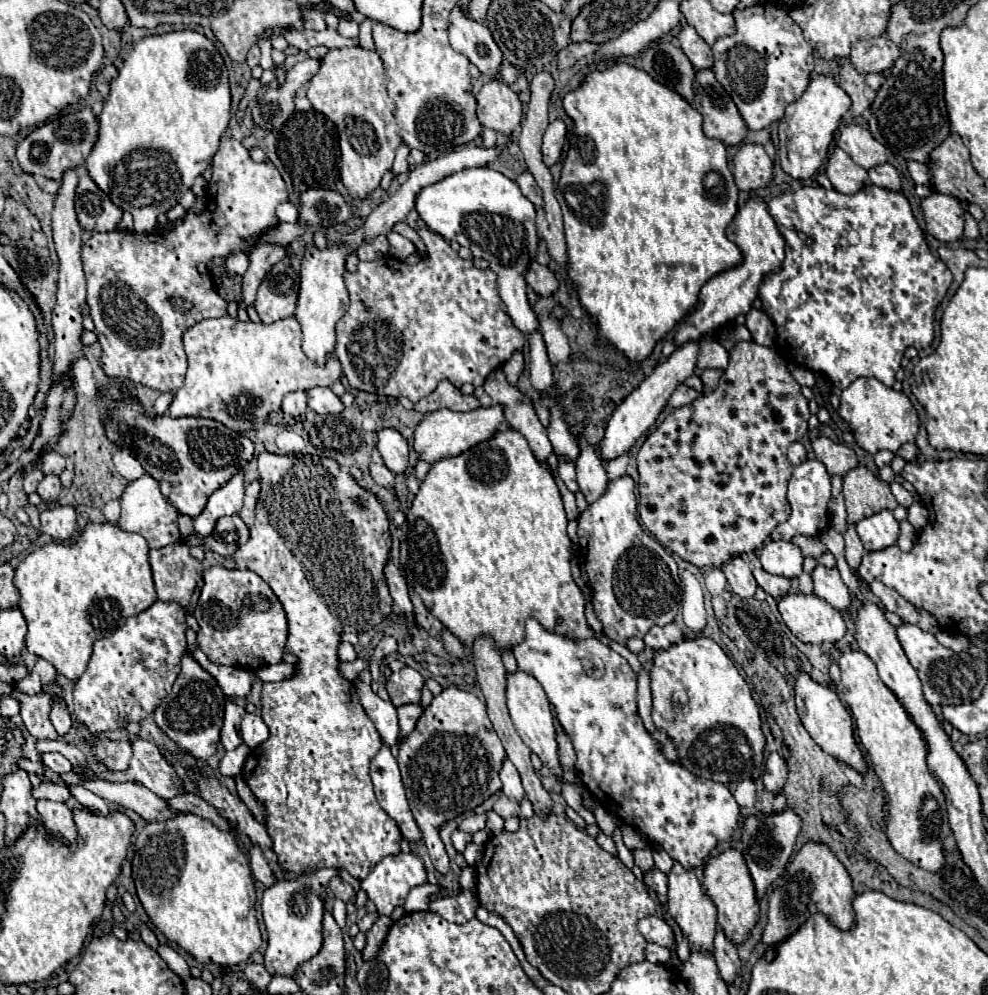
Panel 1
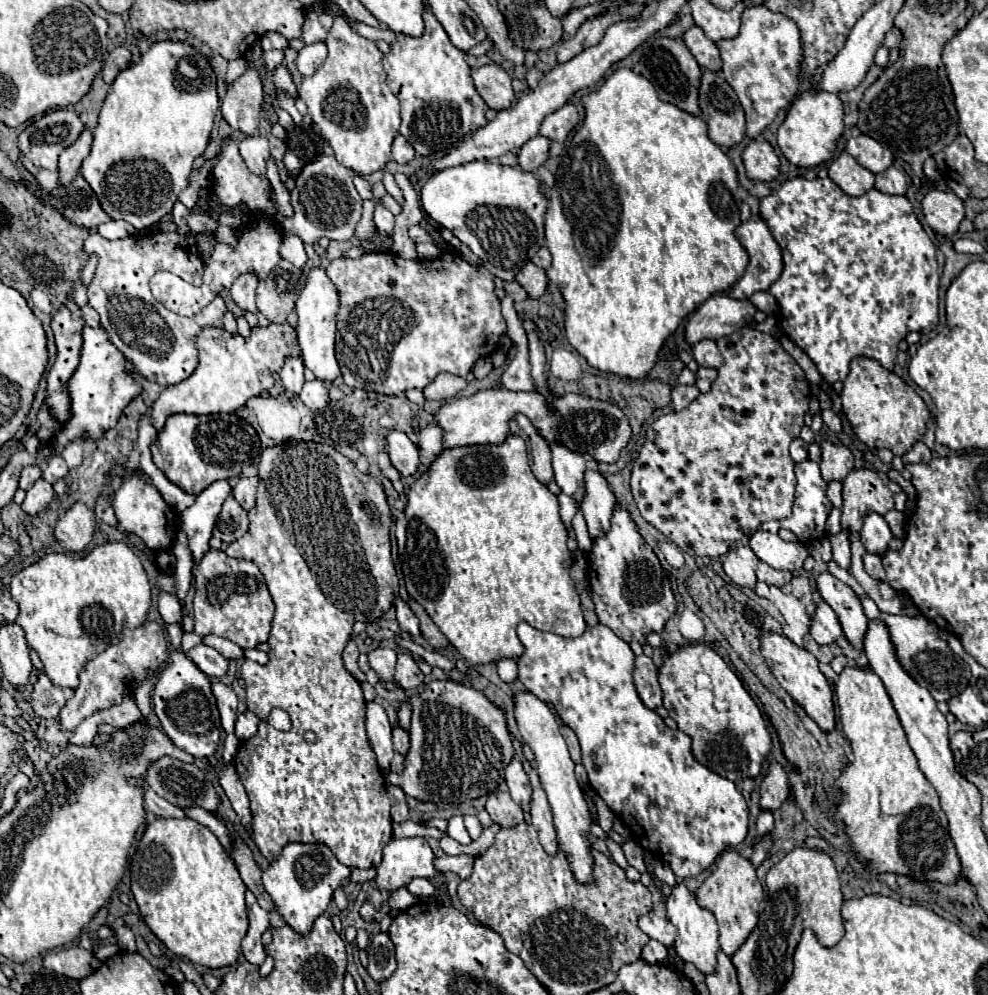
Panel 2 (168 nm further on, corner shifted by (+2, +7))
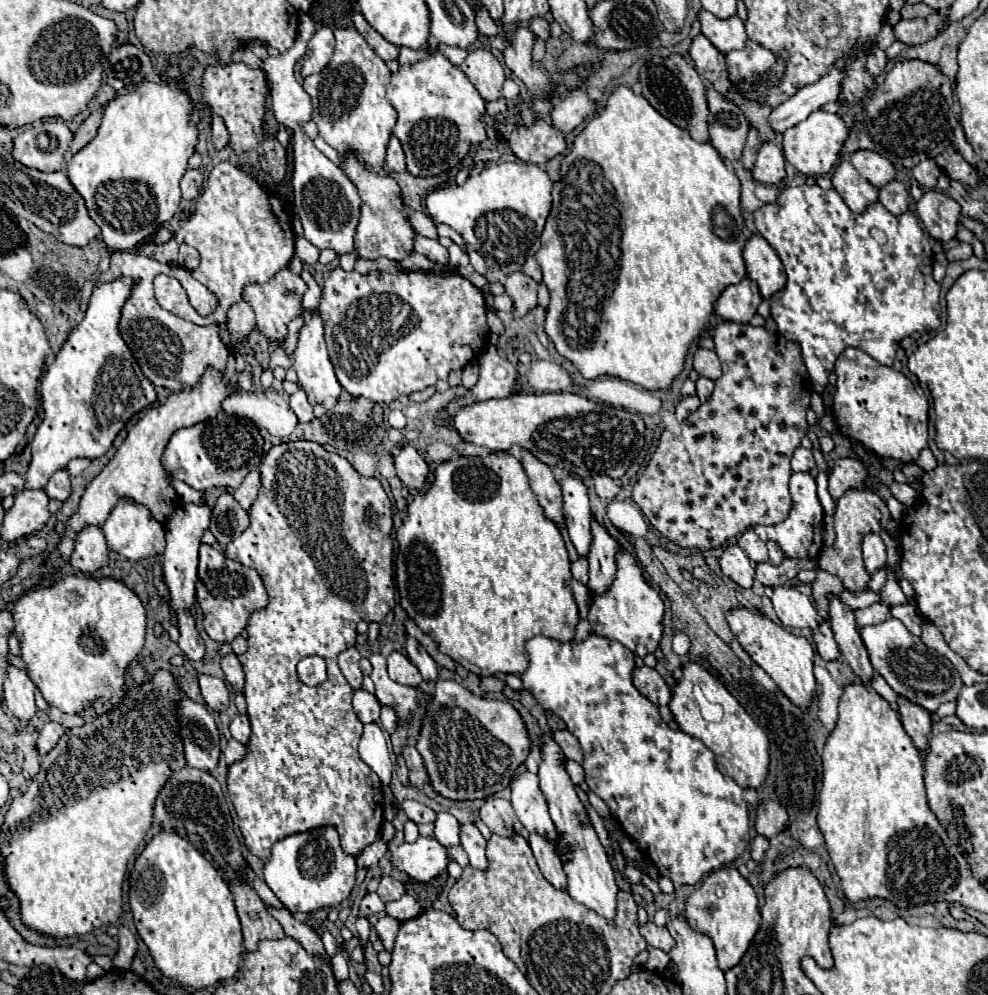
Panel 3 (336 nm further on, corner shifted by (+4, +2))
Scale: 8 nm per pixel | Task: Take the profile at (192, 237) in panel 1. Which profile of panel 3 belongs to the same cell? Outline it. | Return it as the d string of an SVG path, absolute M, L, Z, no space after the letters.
M115 251L111 255L109 271L101 273L97 277L97 281L111 283L119 277L133 277L135 279L131 295L125 301L125 305L121 307L119 335L123 337L127 347L131 349L131 353L137 359L145 377L155 387L165 387L169 391L181 391L185 387L193 387L207 367L215 367L219 371L225 371L229 349L219 337L217 323L199 327L199 325L183 321L159 307L159 303L153 297L153 277L159 273L179 279L183 287L187 287L187 283L189 283L191 289L193 287L203 289L203 285L197 279L189 279L189 277L193 277L189 269L179 267L179 265L171 265L171 263L159 263L151 257L145 257L139 253L127 253L127 251Z

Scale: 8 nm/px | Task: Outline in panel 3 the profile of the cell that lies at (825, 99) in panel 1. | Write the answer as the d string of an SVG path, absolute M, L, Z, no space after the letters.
M819 109L819 111L813 111L805 121L801 121L799 125L783 133L783 155L797 171L805 175L825 175L833 169L835 161L839 159L839 153L847 135L849 135L849 129L837 113L827 113Z

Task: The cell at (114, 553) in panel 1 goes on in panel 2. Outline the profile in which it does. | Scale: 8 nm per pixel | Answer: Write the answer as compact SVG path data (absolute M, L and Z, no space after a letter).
M105 542L103 546L95 546L85 558L47 554L37 564L13 576L11 598L19 604L15 622L23 628L27 644L39 654L47 678L59 688L75 688L79 686L79 672L91 658L101 654L111 642L119 642L119 638L123 638L123 628L139 628L147 620L151 608L151 584L141 560L129 546Z

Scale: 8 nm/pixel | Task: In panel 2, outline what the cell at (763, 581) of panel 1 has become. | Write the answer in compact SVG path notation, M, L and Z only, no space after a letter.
M759 562L757 566L757 580L767 582L769 586L787 586L791 582L791 572L789 570L777 570L767 566L765 562Z

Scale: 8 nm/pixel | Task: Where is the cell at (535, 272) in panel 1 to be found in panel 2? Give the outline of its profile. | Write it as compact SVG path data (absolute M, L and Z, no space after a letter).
M527 262L523 266L523 270L519 270L517 282L525 288L529 298L541 298L547 292L547 286L549 286L545 270L537 268L533 262Z

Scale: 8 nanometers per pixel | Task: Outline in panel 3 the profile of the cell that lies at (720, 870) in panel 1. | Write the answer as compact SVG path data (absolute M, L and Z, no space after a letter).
M731 865L709 873L703 885L689 895L685 905L685 917L695 931L707 933L713 939L719 967L723 971L735 967L741 961L761 923L759 901L751 883L741 877L741 873Z

